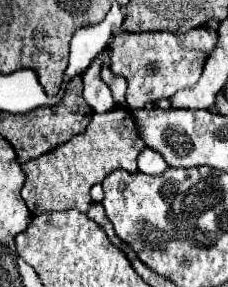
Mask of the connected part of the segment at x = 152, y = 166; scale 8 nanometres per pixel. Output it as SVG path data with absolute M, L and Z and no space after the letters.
M148 147L142 151L142 155L138 155L138 169L146 175L162 175L168 165L162 157L158 157L156 151L150 151Z

